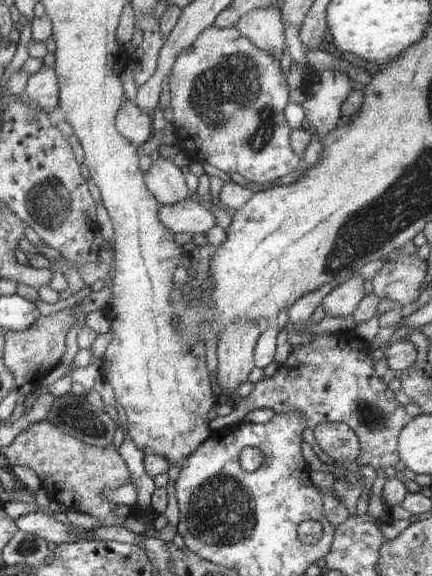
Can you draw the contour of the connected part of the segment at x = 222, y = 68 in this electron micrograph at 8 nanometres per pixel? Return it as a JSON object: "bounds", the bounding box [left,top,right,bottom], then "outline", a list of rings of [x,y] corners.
{"bounds":[169,25,300,185],"outline":[[[214,25],[209,26],[205,31],[196,37],[193,45],[185,48],[185,51],[175,60],[175,66],[169,78],[169,91],[171,95],[170,107],[173,109],[175,131],[178,137],[178,147],[186,154],[186,157],[195,162],[207,161],[209,165],[217,167],[224,172],[234,171],[235,173],[240,173],[245,179],[250,182],[253,181],[259,185],[271,183],[277,180],[287,173],[293,173],[300,165],[300,156],[292,150],[291,144],[291,131],[292,127],[289,127],[285,116],[283,115],[283,108],[287,105],[287,99],[289,99],[289,87],[285,85],[285,77],[279,69],[279,61],[275,61],[272,55],[269,55],[267,51],[256,46],[248,38],[248,36],[243,35],[235,26],[225,27],[221,29],[220,27],[215,27]]]}

